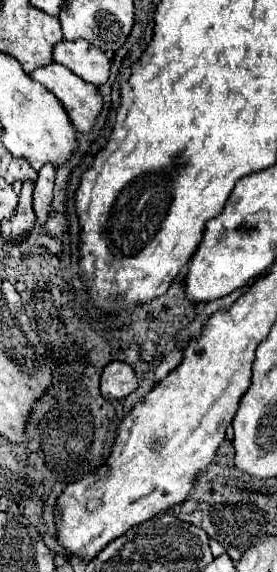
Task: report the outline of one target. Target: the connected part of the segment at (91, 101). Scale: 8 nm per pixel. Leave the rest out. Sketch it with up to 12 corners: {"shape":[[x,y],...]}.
{"shape":[[61,64],[29,74],[89,132],[103,104],[97,86]]}

